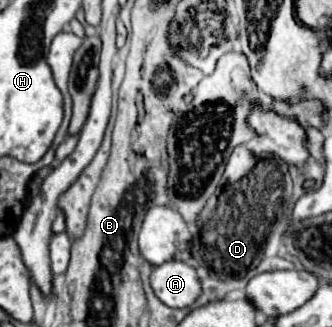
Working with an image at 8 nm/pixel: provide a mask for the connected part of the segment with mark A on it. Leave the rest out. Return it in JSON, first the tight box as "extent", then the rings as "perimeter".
{"extent":[150,261,202,307],"perimeter":[[[168,261],[154,267],[150,285],[154,295],[168,307],[190,307],[202,291],[196,269],[184,261]]]}

